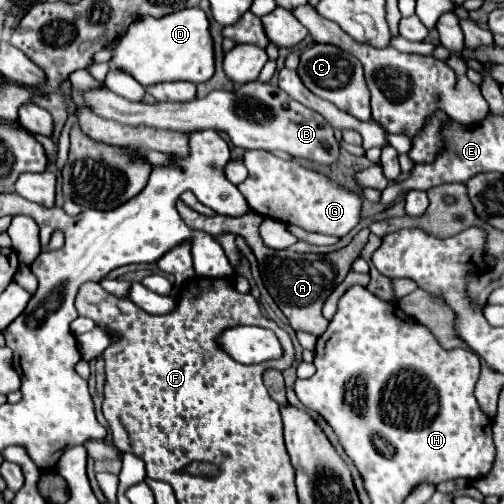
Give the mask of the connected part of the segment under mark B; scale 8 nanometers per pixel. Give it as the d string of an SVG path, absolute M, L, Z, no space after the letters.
M248 82L238 86L236 92L216 90L210 92L206 98L196 98L192 102L182 104L130 102L126 98L120 98L106 86L82 92L82 98L96 116L126 126L152 126L160 130L176 130L186 134L192 134L196 130L218 130L226 132L232 144L244 150L282 150L294 158L306 158L316 164L334 164L340 158L340 146L334 138L332 126L328 126L328 122L324 122L320 114L308 110L306 106L300 106L300 102L284 94L284 90L280 90L274 84Z

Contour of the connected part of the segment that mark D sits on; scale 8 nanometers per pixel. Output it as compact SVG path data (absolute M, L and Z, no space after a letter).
M200 8L182 10L162 18L142 16L128 26L112 48L110 68L124 70L144 88L160 82L206 82L214 74L214 50L208 32L208 18Z

